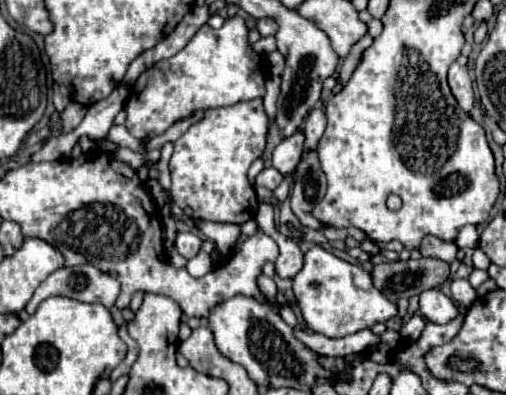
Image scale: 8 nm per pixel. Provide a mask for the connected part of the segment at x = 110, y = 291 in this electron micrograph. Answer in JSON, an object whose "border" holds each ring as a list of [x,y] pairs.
{"border":[[[80,264],[72,268],[60,268],[52,272],[34,292],[26,304],[26,312],[34,314],[36,306],[50,296],[64,296],[78,302],[100,302],[112,308],[120,294],[120,284],[116,278],[104,274],[92,264]]]}

